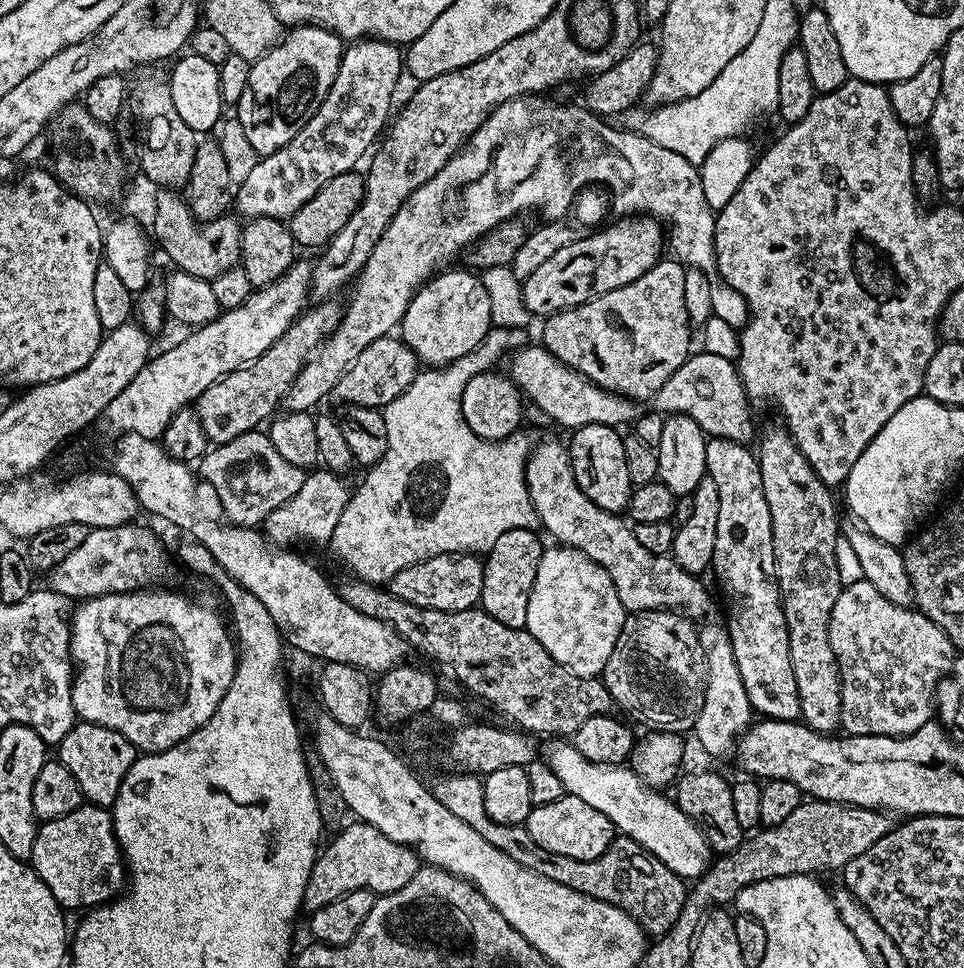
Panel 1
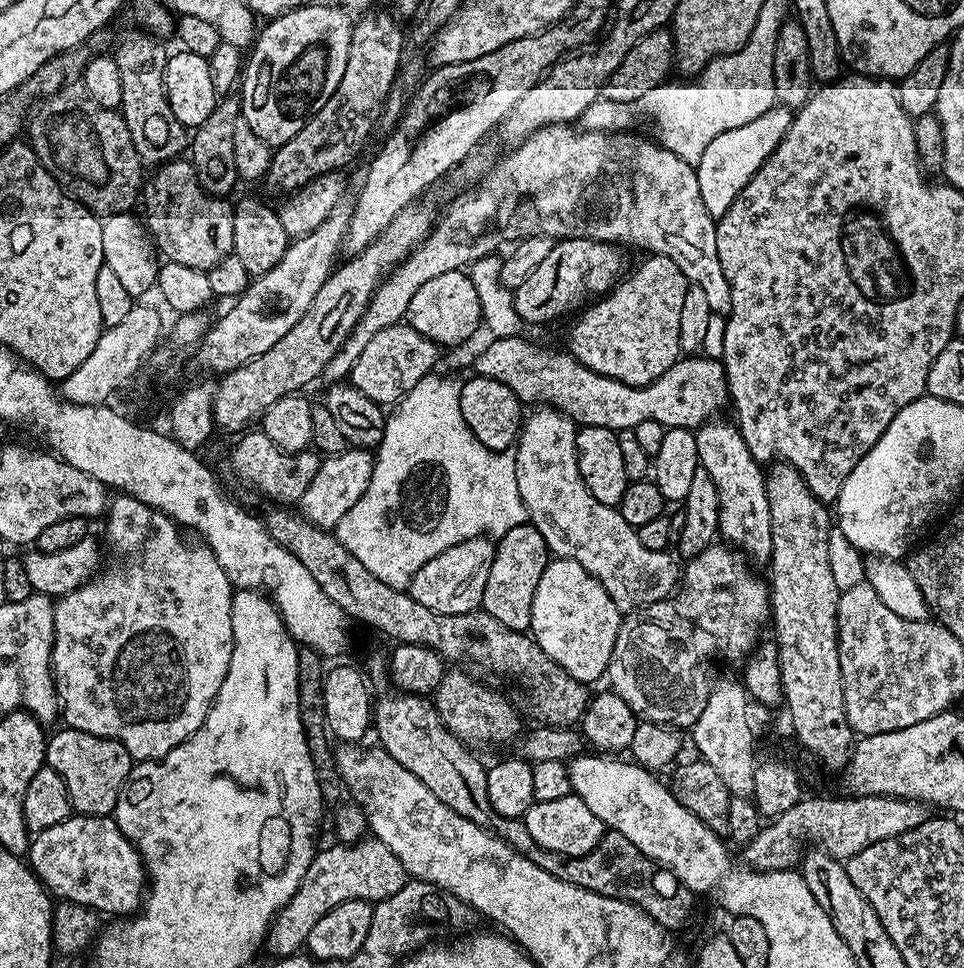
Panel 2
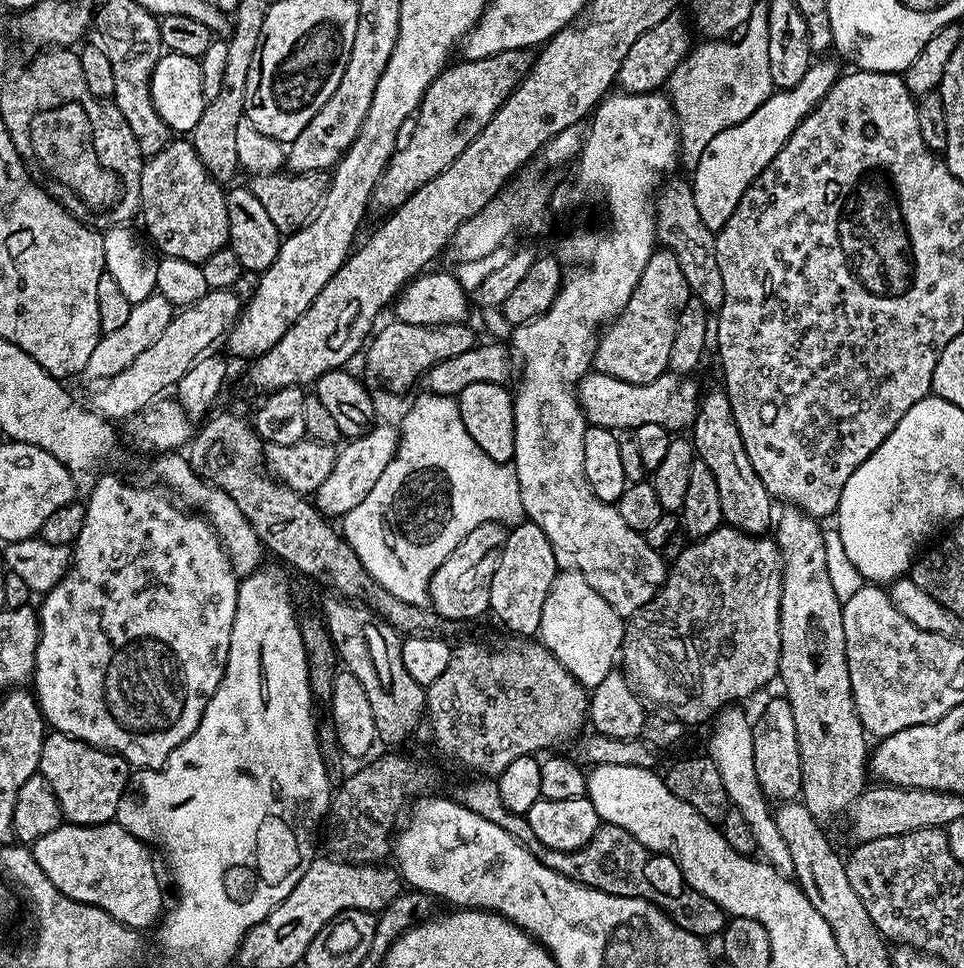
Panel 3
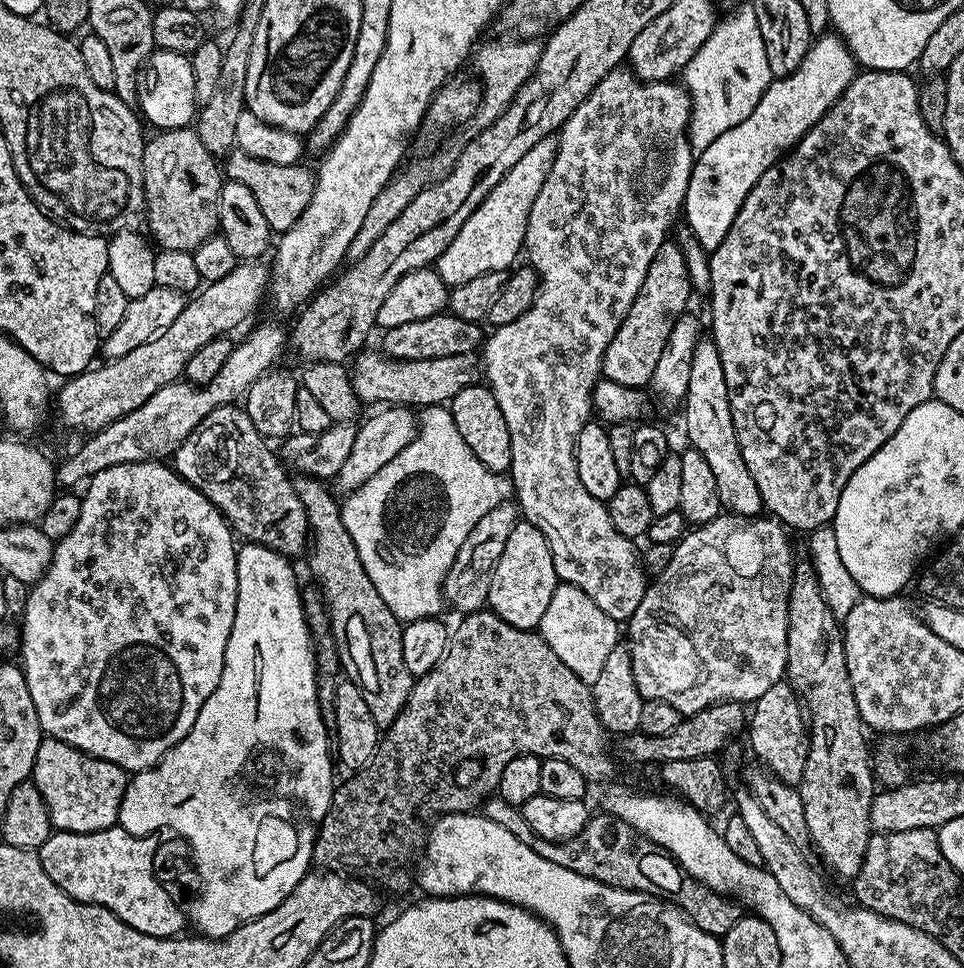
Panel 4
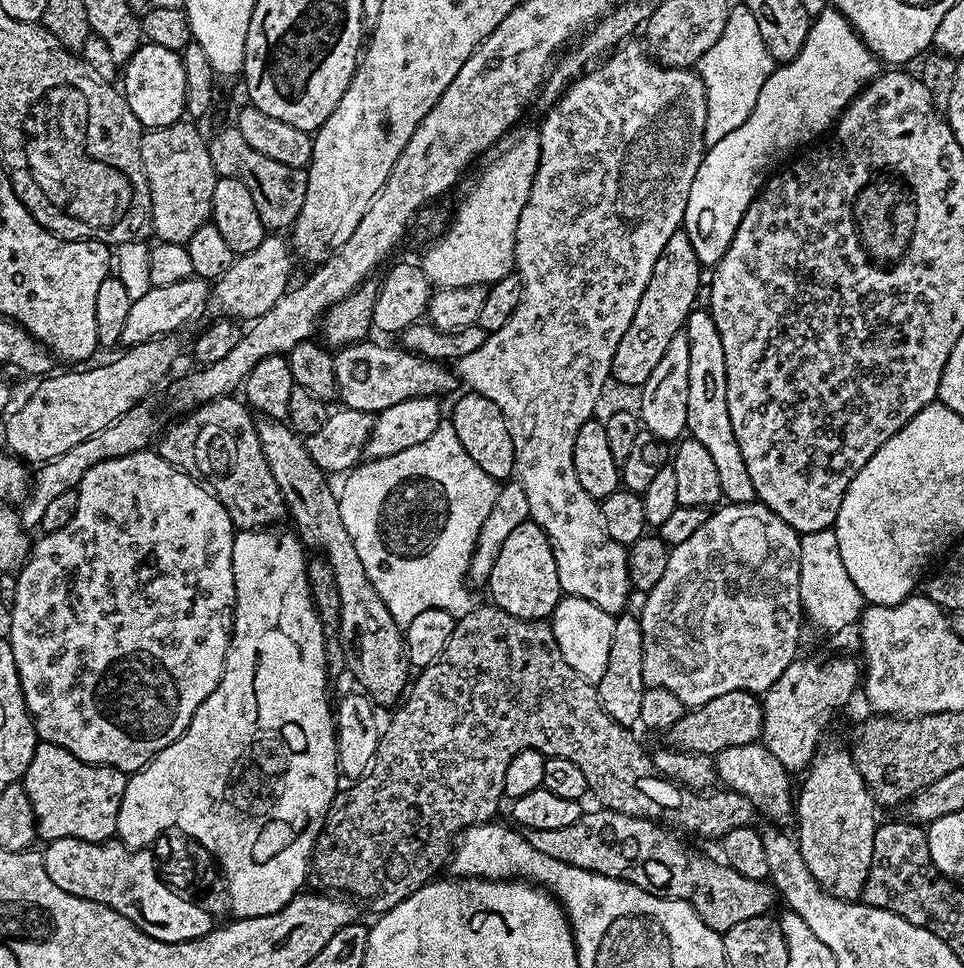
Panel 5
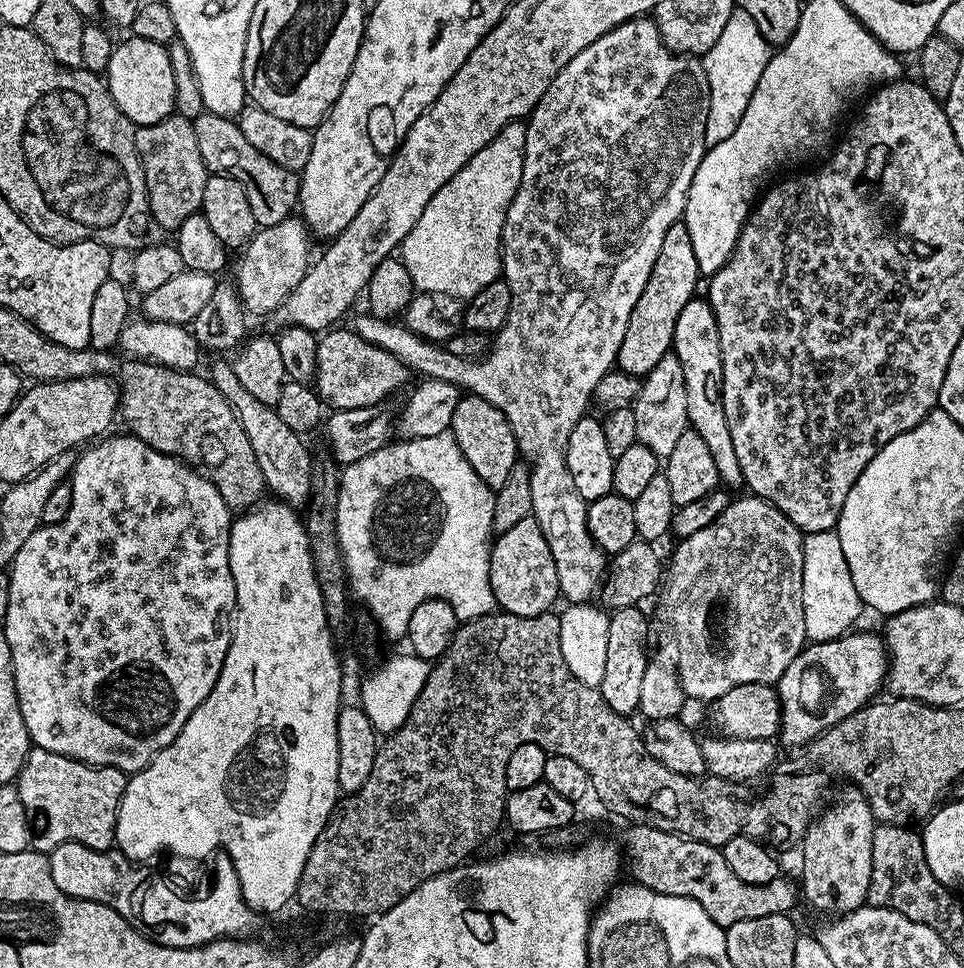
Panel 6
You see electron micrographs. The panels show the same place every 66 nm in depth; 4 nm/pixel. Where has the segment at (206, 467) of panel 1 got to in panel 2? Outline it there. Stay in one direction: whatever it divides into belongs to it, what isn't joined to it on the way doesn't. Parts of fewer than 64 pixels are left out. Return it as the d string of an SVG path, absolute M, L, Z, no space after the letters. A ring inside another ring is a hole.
M248 430L239 437L240 440L232 448L232 453L228 456L228 468L232 471L232 476L244 488L253 488L260 496L265 496L268 500L276 500L277 505L292 506L302 498L302 494L306 494L306 486L310 486L310 482L314 482L314 476L318 474L321 457L315 451L306 452L283 452L278 446L274 446L274 442L270 442L270 438L266 438L263 430Z

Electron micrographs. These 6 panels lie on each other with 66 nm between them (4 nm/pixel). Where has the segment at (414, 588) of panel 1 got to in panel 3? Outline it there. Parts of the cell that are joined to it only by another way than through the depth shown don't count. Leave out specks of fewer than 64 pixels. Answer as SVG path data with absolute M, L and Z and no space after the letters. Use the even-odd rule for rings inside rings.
M491 519L470 530L470 534L462 538L458 546L454 546L450 558L446 558L446 562L434 570L428 583L430 607L437 616L445 621L476 620L483 612L489 611L490 582L494 578L494 570L498 566L498 558L507 537L505 525Z

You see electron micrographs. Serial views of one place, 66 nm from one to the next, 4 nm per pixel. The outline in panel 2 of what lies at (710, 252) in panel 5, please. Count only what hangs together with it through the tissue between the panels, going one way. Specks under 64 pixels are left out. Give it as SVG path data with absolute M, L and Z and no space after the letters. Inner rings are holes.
M774 106L762 118L754 118L754 122L746 122L746 126L738 126L738 130L726 130L726 134L718 134L710 146L706 146L702 154L702 162L694 165L699 189L702 190L703 205L712 217L719 218L730 210L730 206L738 198L750 178L770 158L770 154L782 142L788 127L792 125L793 113L787 108Z

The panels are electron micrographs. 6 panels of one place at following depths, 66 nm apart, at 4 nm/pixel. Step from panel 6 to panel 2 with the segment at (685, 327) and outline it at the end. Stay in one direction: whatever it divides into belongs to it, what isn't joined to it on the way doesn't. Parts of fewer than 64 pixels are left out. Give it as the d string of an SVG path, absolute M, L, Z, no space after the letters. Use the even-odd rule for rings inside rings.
M713 418L695 429L700 466L714 478L714 486L720 495L719 535L749 561L771 561L770 502L764 485L765 469L761 461L750 454L750 446L746 446L739 427L731 419L720 419Z

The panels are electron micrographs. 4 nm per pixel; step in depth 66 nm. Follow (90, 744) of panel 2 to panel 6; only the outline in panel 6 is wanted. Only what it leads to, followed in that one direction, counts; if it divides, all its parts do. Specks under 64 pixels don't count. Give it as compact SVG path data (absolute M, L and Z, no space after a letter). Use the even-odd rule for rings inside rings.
M33 747L15 781L18 794L22 798L22 806L26 806L28 822L32 829L31 847L35 851L47 854L66 842L78 842L99 852L109 851L116 842L116 815L128 782L129 777L120 768L83 764L81 760L54 754L45 748Z

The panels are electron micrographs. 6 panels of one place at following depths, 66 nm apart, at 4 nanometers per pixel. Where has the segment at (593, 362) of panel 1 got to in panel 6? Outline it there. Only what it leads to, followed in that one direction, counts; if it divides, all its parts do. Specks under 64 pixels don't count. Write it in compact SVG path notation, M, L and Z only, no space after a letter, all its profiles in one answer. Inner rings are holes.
M678 222L666 230L666 238L662 238L662 250L658 250L658 262L654 262L654 270L650 270L650 278L646 282L646 290L642 290L642 298L634 306L630 314L630 322L626 326L626 338L622 338L622 346L616 355L615 367L619 371L637 378L648 375L664 356L669 355L672 347L674 326L678 322L678 314L682 314L682 306L697 295L696 280L698 281L698 262L694 258L694 246L690 246L690 230L686 230L683 222Z

